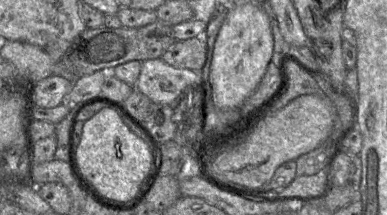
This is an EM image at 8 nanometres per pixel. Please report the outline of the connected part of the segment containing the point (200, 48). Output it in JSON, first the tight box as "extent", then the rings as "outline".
{"extent":[161,29,207,71],"outline":[[[206,29],[198,36],[176,41],[161,58],[171,66],[201,71],[207,54]]]}

